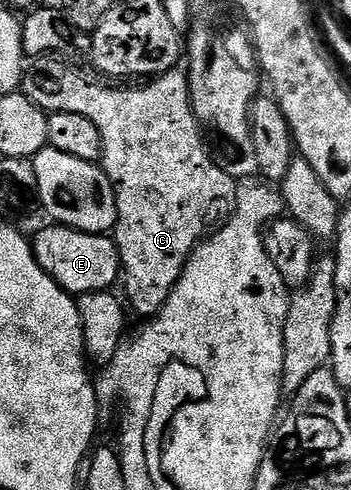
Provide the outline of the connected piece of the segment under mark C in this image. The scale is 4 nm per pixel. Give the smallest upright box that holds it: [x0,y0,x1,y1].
[22,57,237,317]

